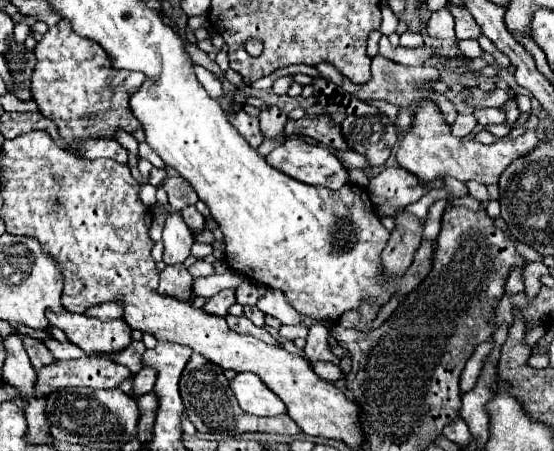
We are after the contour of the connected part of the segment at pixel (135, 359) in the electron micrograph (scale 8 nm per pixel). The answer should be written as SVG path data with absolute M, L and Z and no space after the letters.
M131 342L131 346L127 346L125 350L121 350L121 352L117 352L117 354L107 354L107 356L113 358L115 362L127 366L129 370L133 370L133 374L137 374L137 372L143 368L141 358L143 358L145 350L147 350L147 348L145 348L143 342Z

